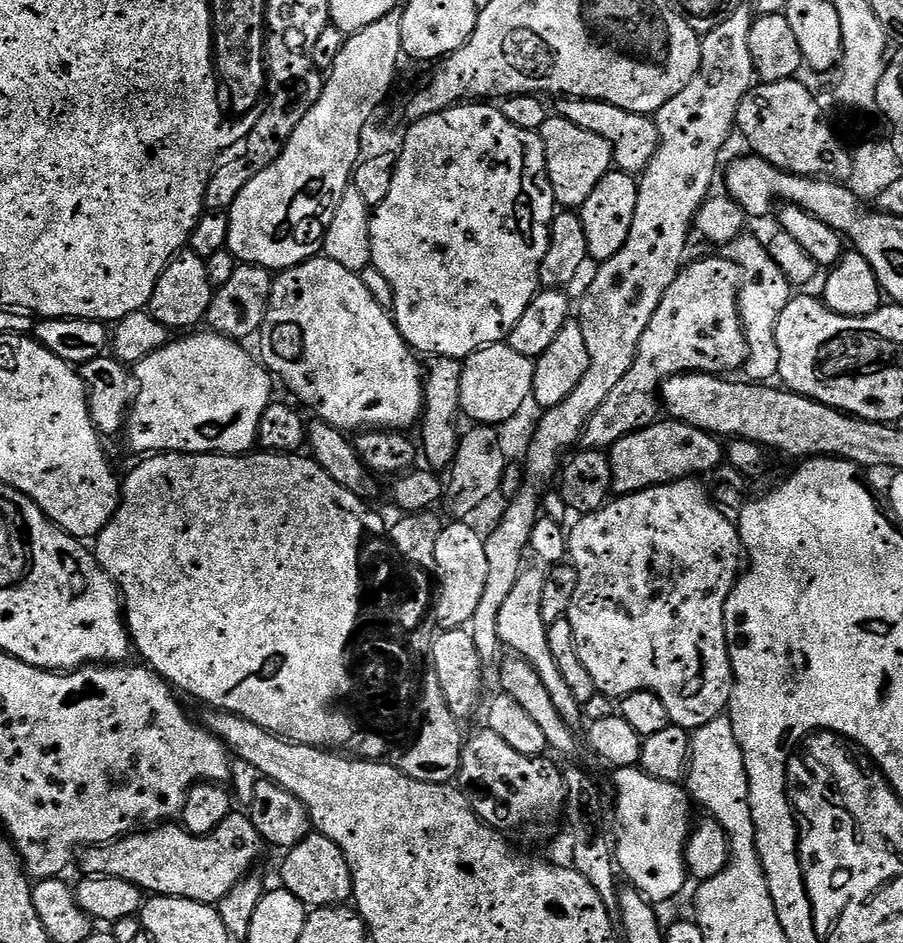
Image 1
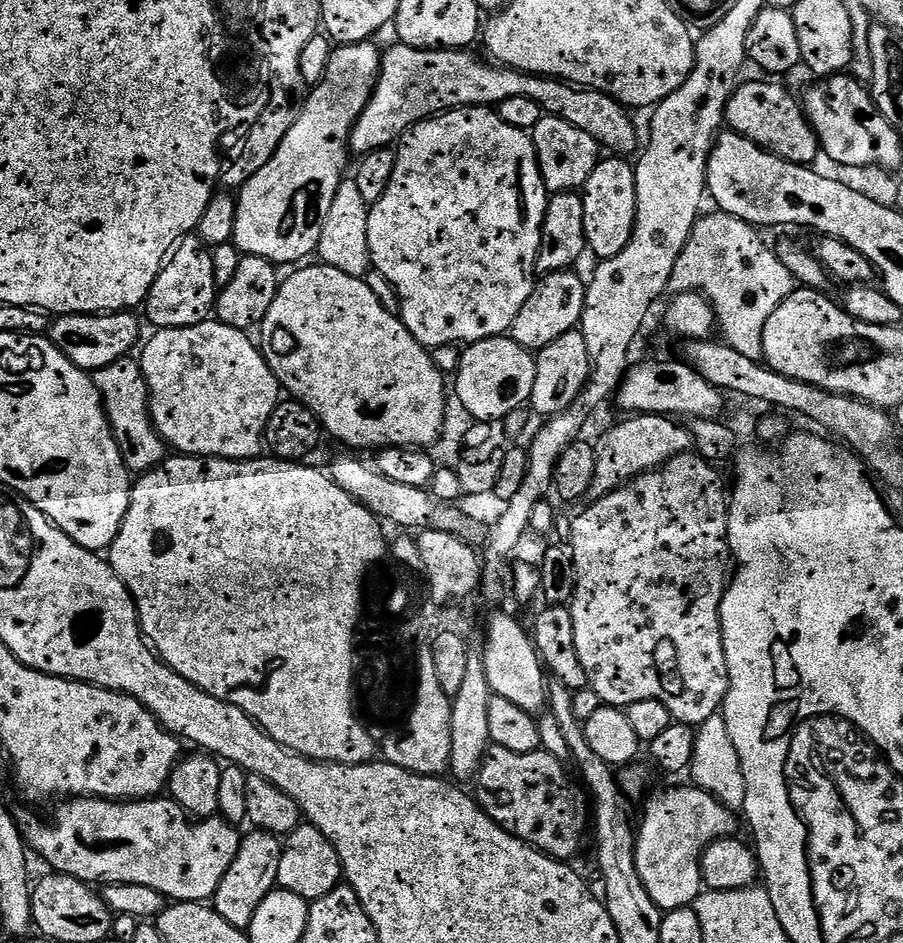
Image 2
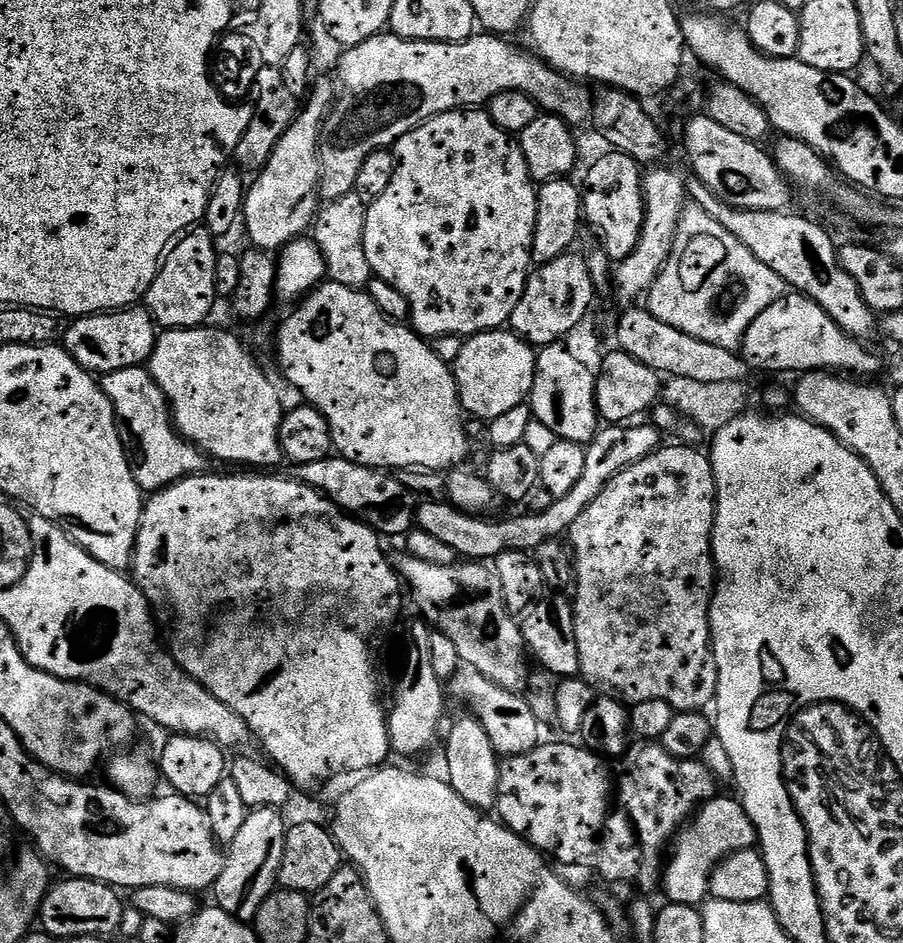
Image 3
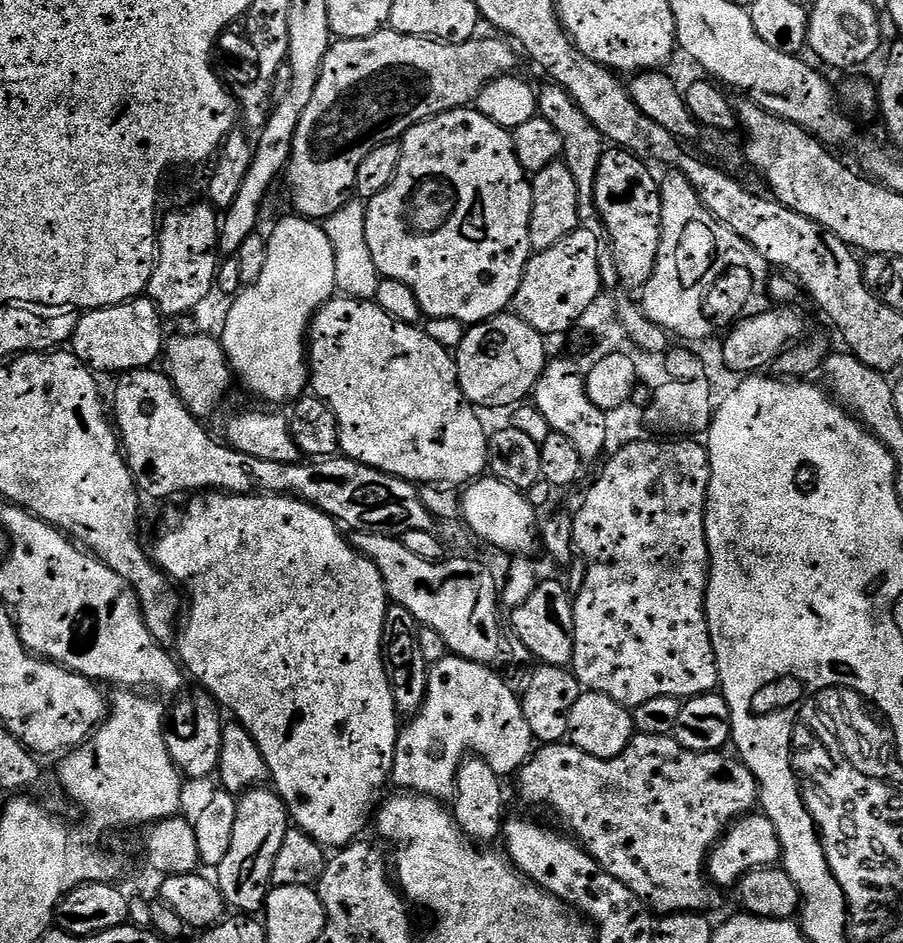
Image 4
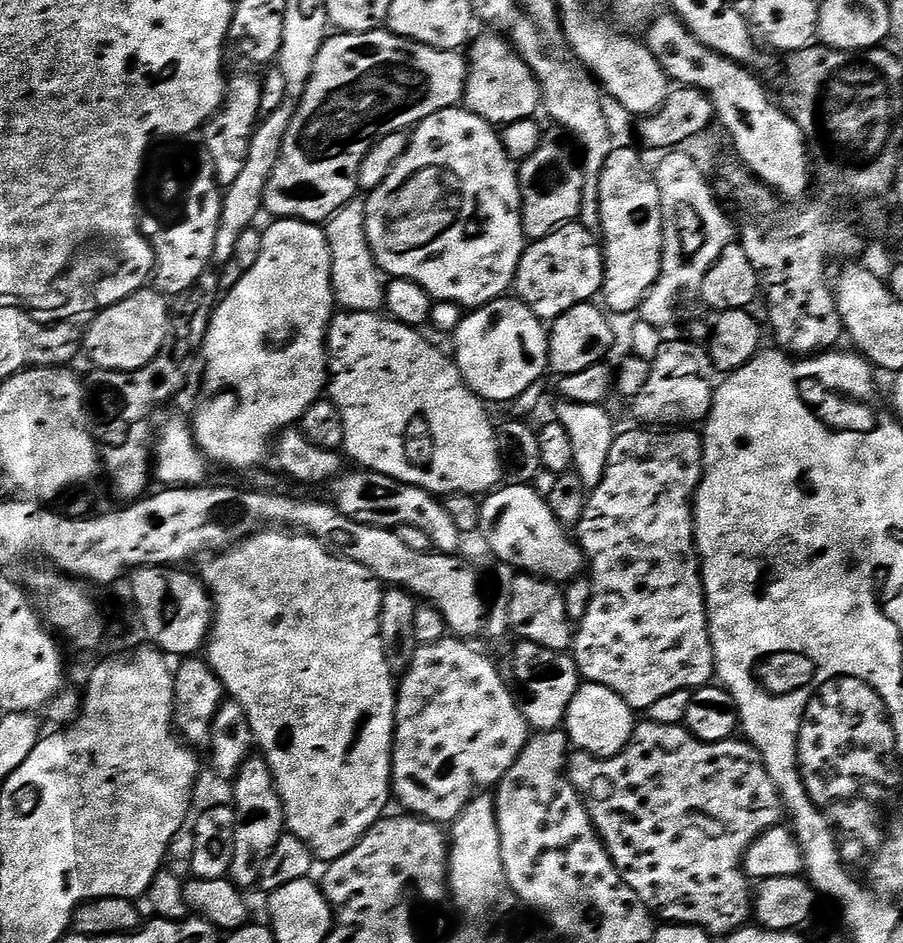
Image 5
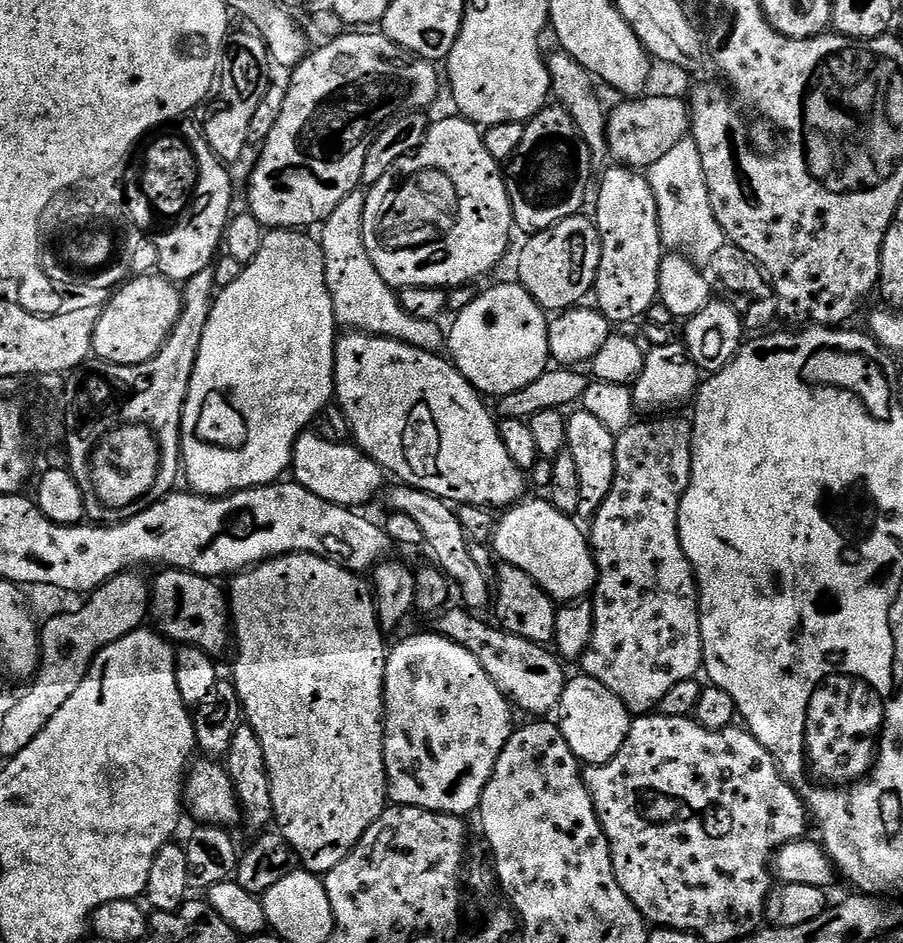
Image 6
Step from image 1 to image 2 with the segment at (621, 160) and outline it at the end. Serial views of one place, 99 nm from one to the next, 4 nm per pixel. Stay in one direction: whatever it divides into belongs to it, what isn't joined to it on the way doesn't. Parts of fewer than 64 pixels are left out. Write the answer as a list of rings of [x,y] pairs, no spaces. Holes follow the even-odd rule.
[[[399,42],[389,52],[385,51],[380,58],[380,76],[376,79],[376,88],[372,91],[370,102],[364,113],[356,119],[352,128],[350,148],[353,153],[373,152],[376,148],[395,145],[400,137],[413,128],[418,122],[429,120],[431,116],[439,116],[441,112],[453,108],[478,108],[481,106],[498,106],[506,102],[506,98],[530,98],[538,102],[541,113],[549,116],[561,116],[570,126],[578,126],[578,130],[586,130],[590,138],[594,138],[601,149],[610,151],[620,158],[631,157],[636,148],[636,124],[631,120],[629,109],[619,104],[612,96],[593,88],[581,88],[569,84],[566,80],[557,80],[555,76],[529,76],[519,72],[517,68],[506,68],[487,59],[479,60],[472,50],[455,48],[411,48],[409,44]]]

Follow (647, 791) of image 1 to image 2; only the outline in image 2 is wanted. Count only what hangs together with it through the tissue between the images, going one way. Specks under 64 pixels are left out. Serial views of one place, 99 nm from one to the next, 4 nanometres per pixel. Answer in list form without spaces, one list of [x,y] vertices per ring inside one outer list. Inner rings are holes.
[[[695,786],[668,788],[643,801],[644,817],[639,817],[636,833],[636,865],[638,878],[646,886],[646,894],[654,898],[661,912],[690,908],[704,888],[700,860],[714,842],[735,837],[736,816],[718,798]]]

